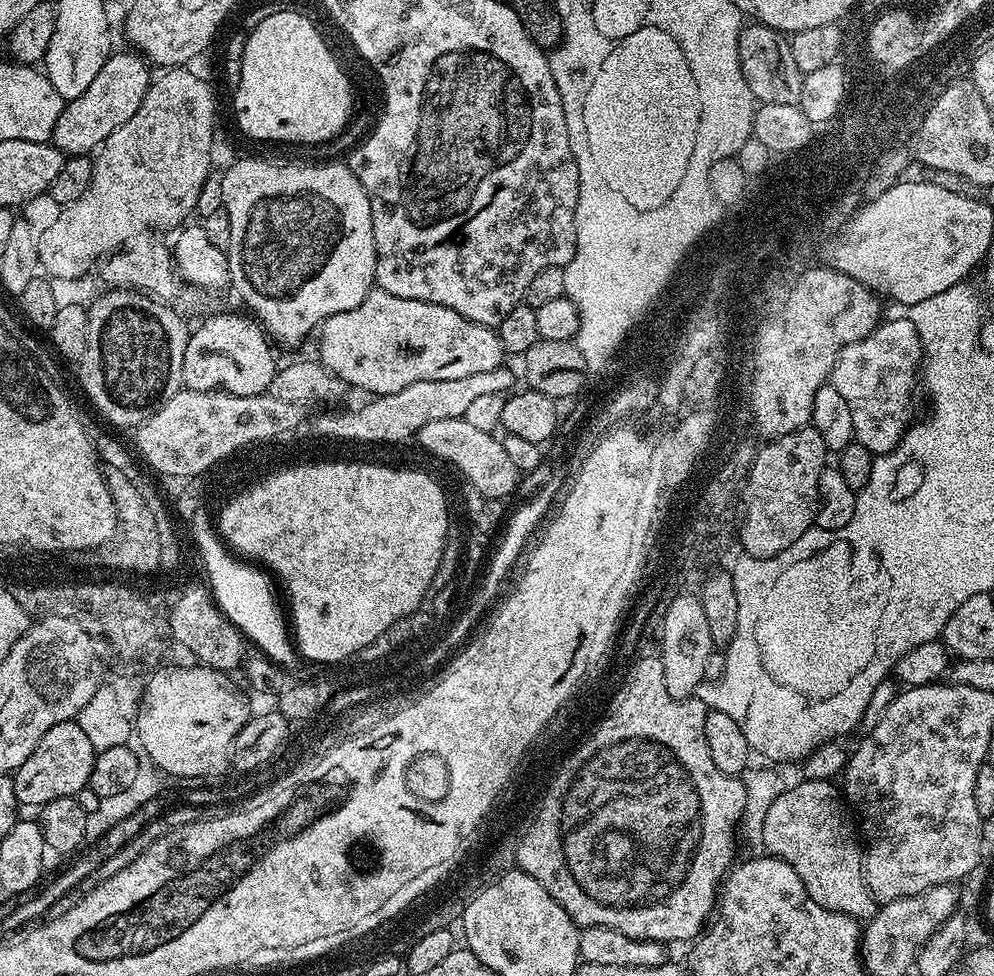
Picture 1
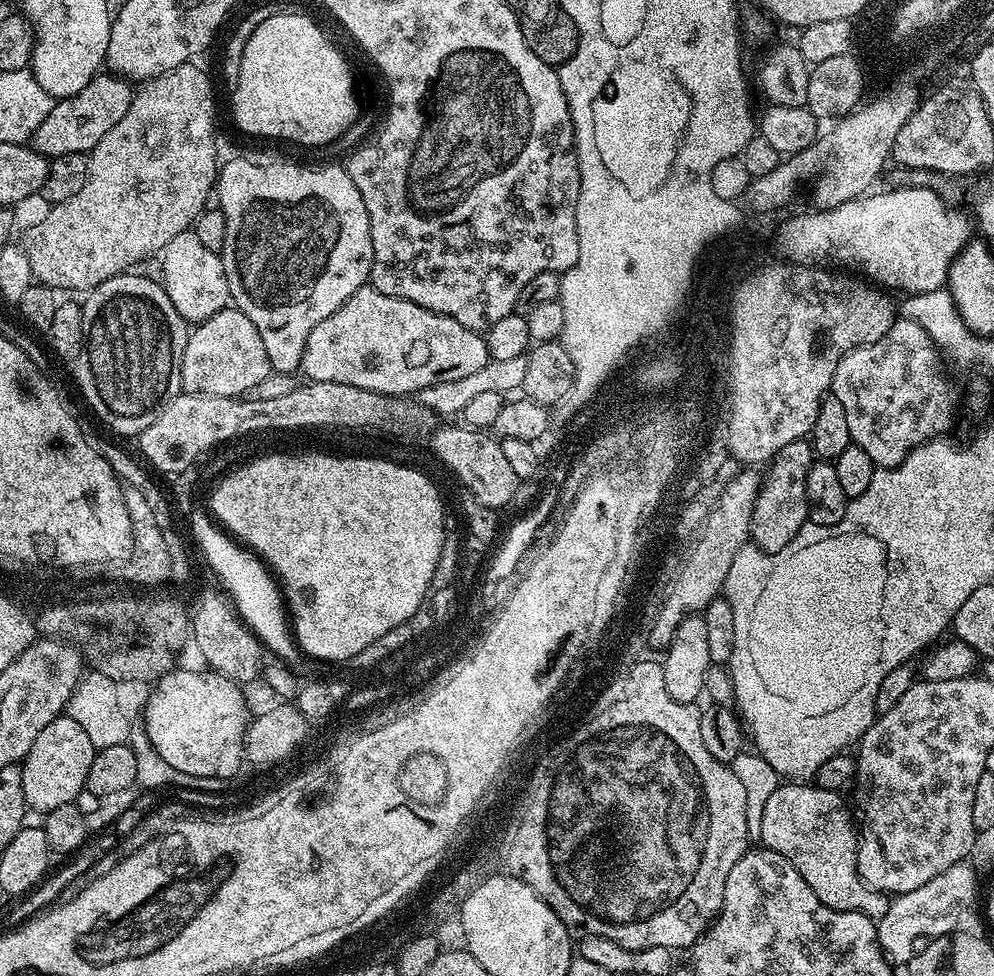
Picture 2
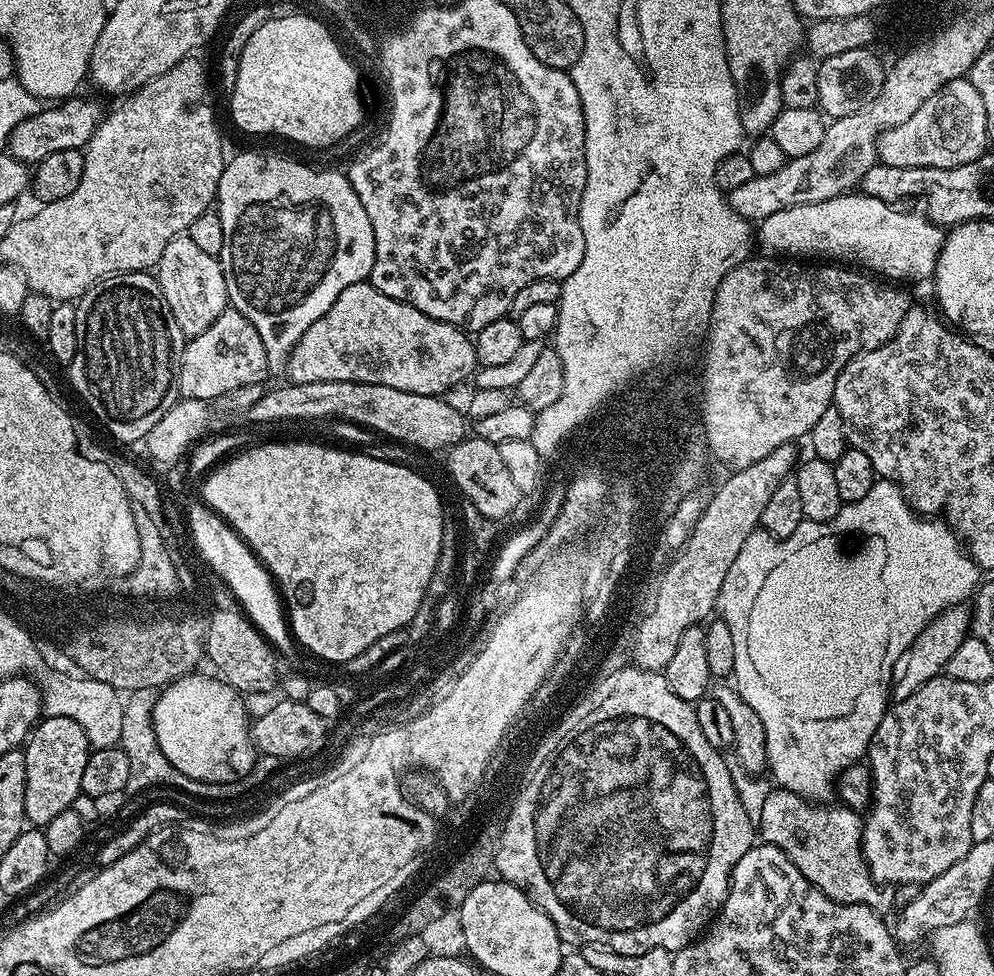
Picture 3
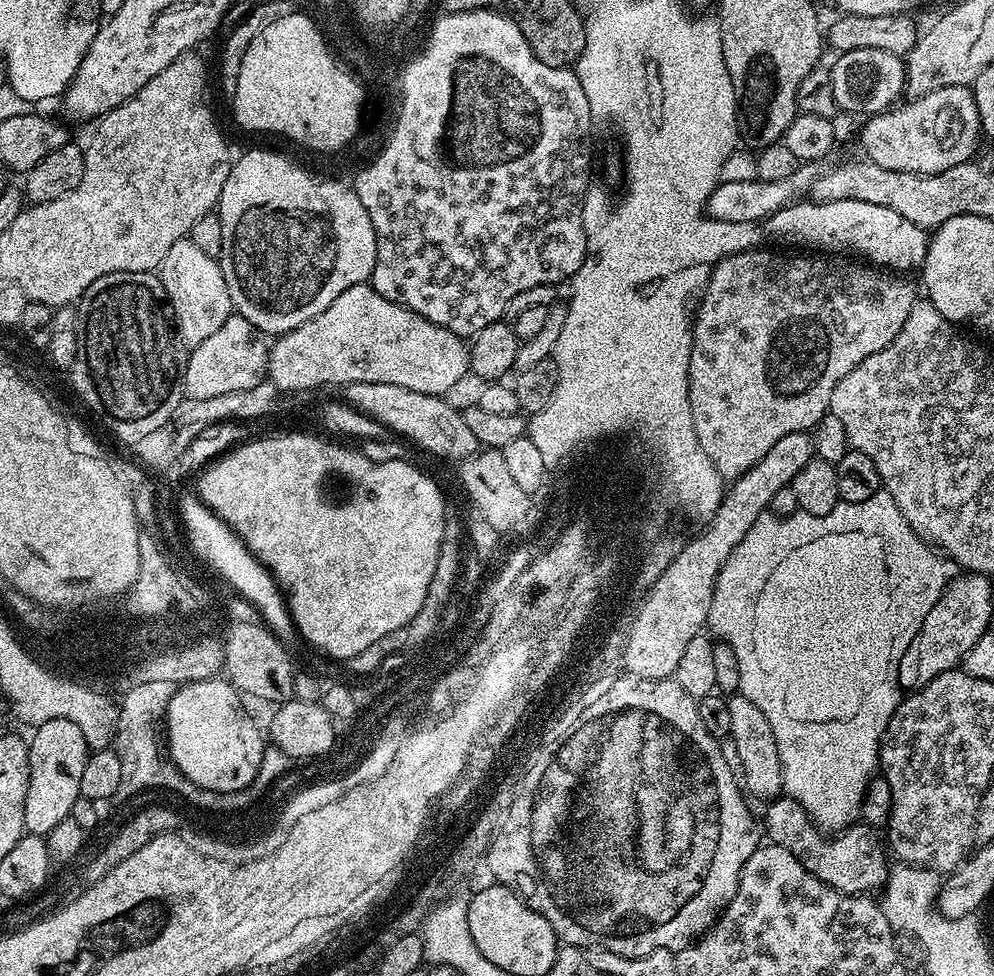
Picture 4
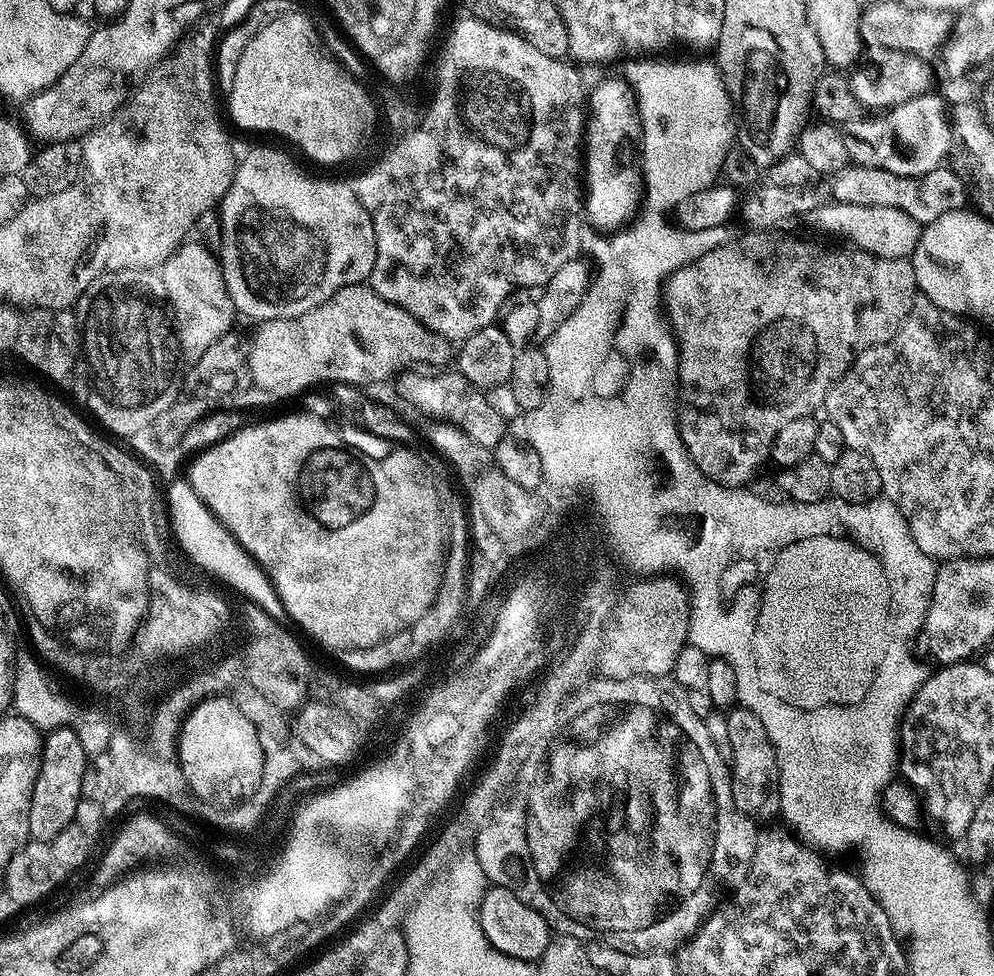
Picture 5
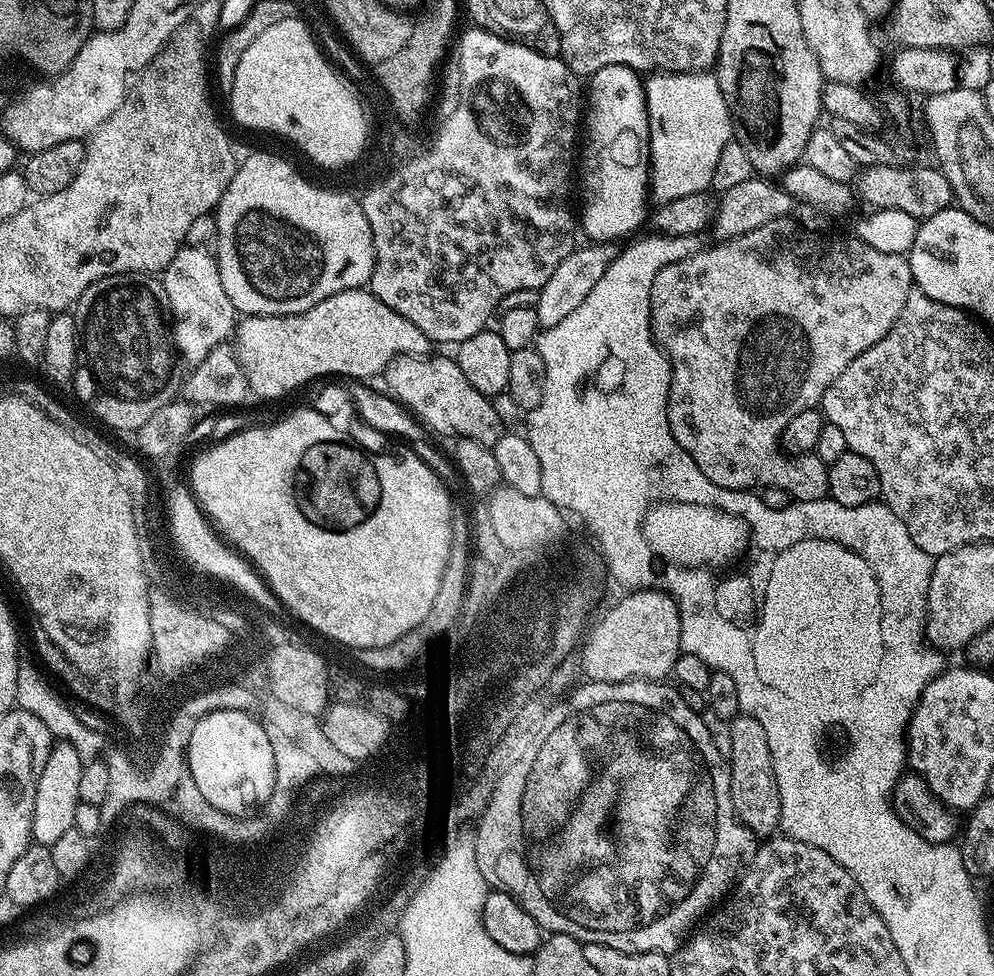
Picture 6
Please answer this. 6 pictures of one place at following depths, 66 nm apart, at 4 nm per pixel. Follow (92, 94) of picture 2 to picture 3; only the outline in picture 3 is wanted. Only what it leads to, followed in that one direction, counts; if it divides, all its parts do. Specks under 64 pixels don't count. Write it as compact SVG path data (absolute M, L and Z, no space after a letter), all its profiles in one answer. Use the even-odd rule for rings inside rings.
M68 98L59 106L44 106L30 118L17 126L7 141L7 151L22 163L35 166L42 158L58 150L84 150L87 148L96 128L104 120L106 108L96 100Z

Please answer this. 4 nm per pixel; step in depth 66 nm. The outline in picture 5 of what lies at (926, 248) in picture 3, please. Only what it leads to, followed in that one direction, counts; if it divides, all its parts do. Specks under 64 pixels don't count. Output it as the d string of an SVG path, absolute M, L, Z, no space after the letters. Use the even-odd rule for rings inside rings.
M831 202L824 204L816 212L816 224L824 232L832 236L841 236L841 241L861 248L863 252L874 254L878 258L894 258L903 260L911 257L920 237L920 228L910 218L910 214L902 214L902 210L894 210L886 206L854 206Z

